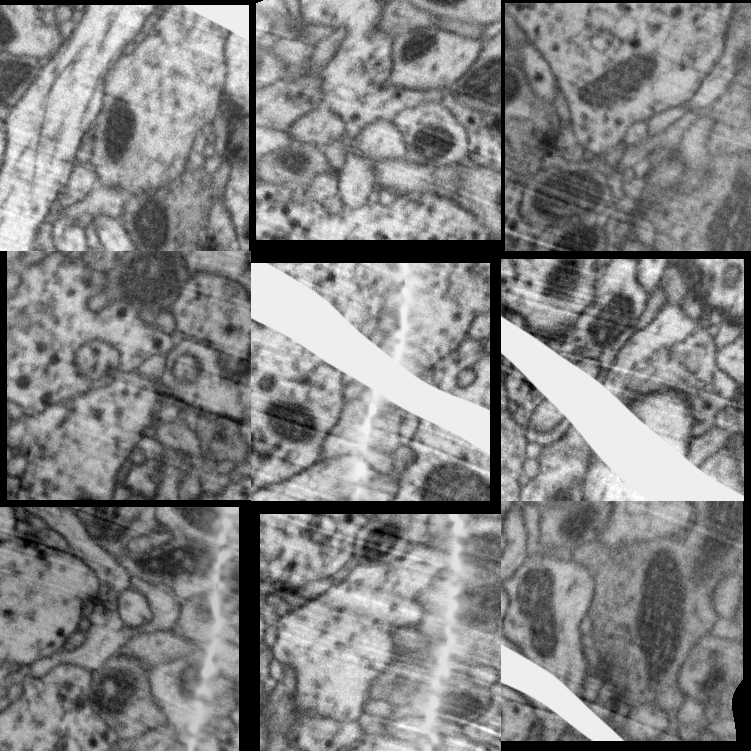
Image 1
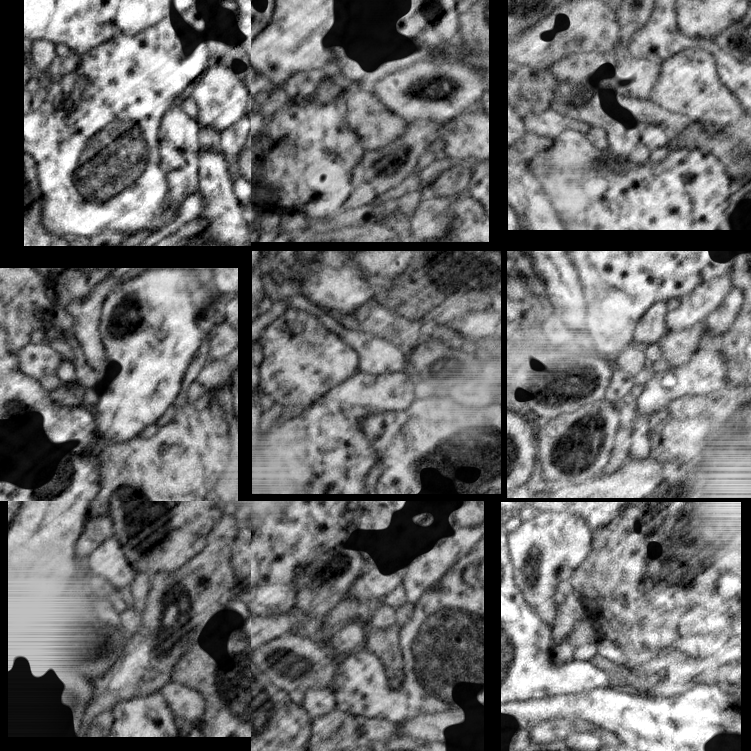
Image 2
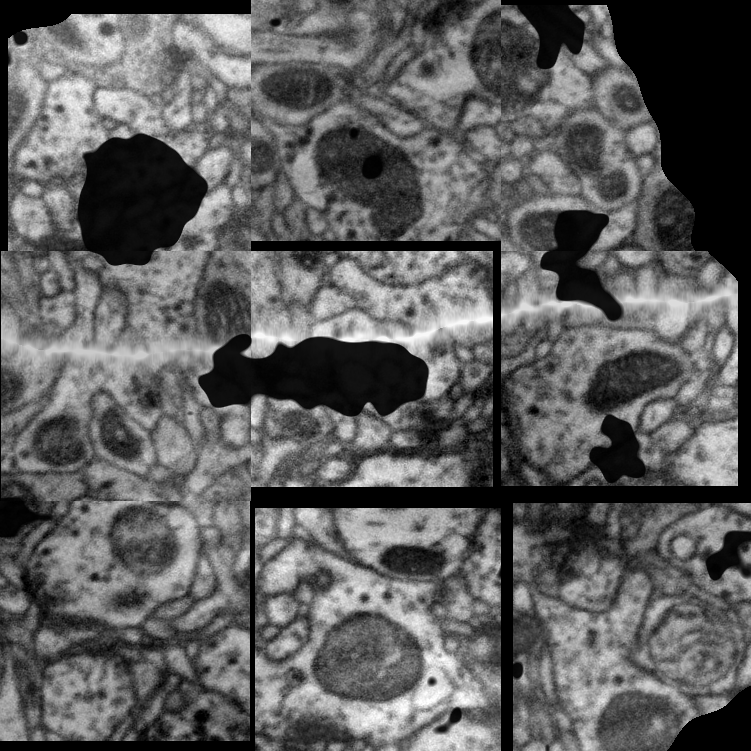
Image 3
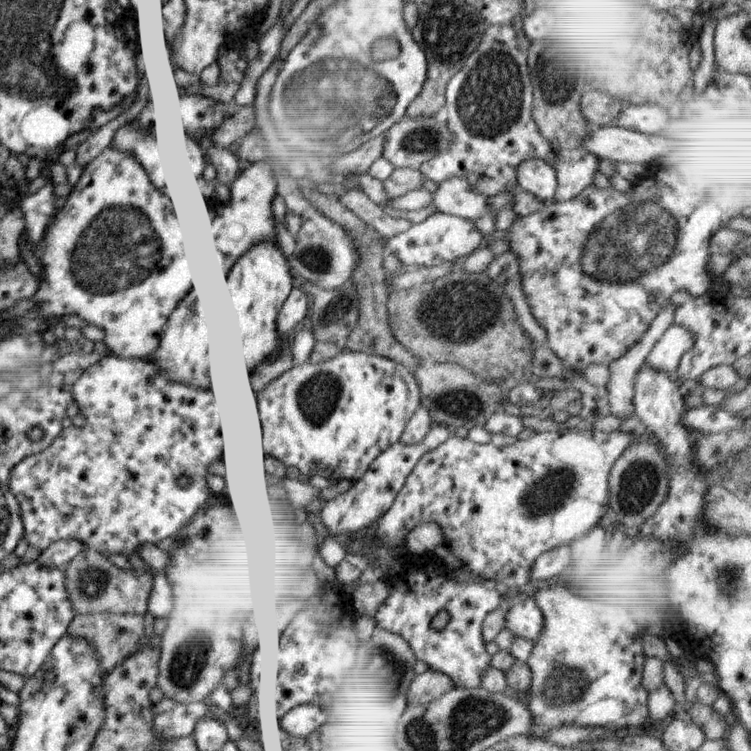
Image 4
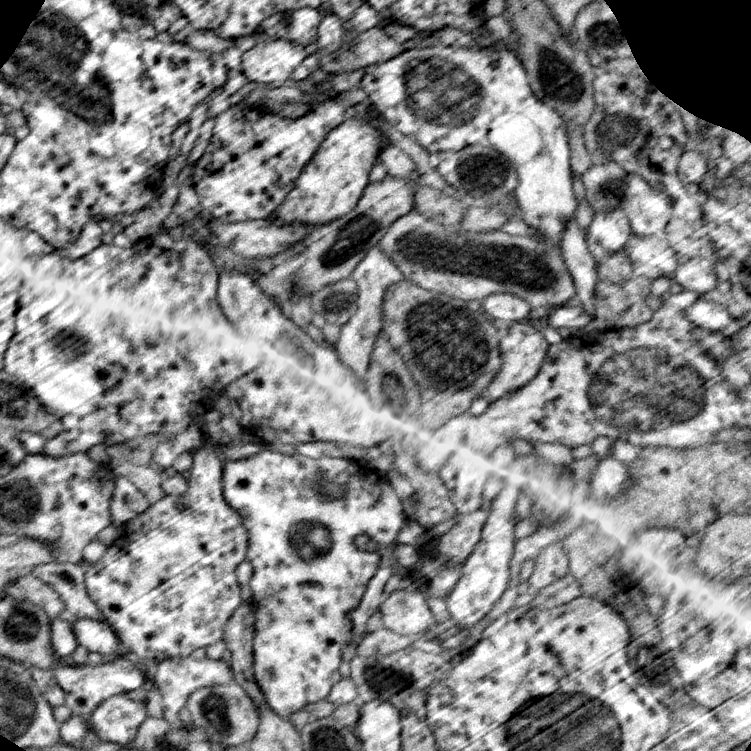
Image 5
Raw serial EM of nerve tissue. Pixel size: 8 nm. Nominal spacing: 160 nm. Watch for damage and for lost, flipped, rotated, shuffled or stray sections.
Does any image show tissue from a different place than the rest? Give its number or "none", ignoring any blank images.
none

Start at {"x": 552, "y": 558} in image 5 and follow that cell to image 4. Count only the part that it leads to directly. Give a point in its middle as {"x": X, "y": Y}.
{"x": 624, "y": 371}

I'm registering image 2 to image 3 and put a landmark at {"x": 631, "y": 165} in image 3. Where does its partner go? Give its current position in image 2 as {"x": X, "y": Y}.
{"x": 307, "y": 703}

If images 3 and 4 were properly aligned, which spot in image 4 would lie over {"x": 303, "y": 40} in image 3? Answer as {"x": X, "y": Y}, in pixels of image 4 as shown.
{"x": 679, "y": 512}

